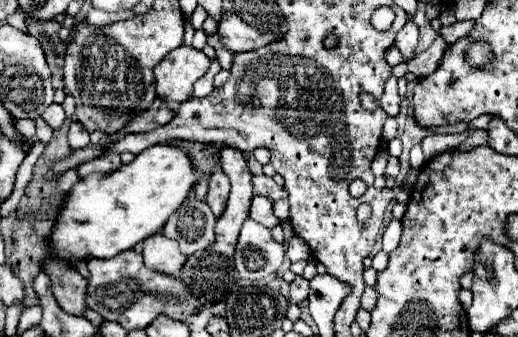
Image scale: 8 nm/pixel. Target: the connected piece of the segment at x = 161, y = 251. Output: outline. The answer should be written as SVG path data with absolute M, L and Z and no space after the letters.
M154 234L144 240L144 264L150 270L162 272L162 274L172 274L176 276L186 262L186 256L180 254L178 242L166 238L164 234Z

